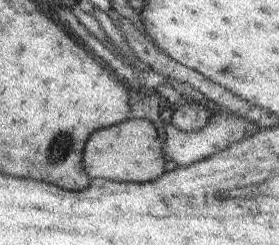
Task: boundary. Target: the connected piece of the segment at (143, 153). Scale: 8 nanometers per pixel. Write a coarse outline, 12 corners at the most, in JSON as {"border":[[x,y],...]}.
{"border":[[157,119],[97,130],[85,172],[149,182],[167,161]]}

